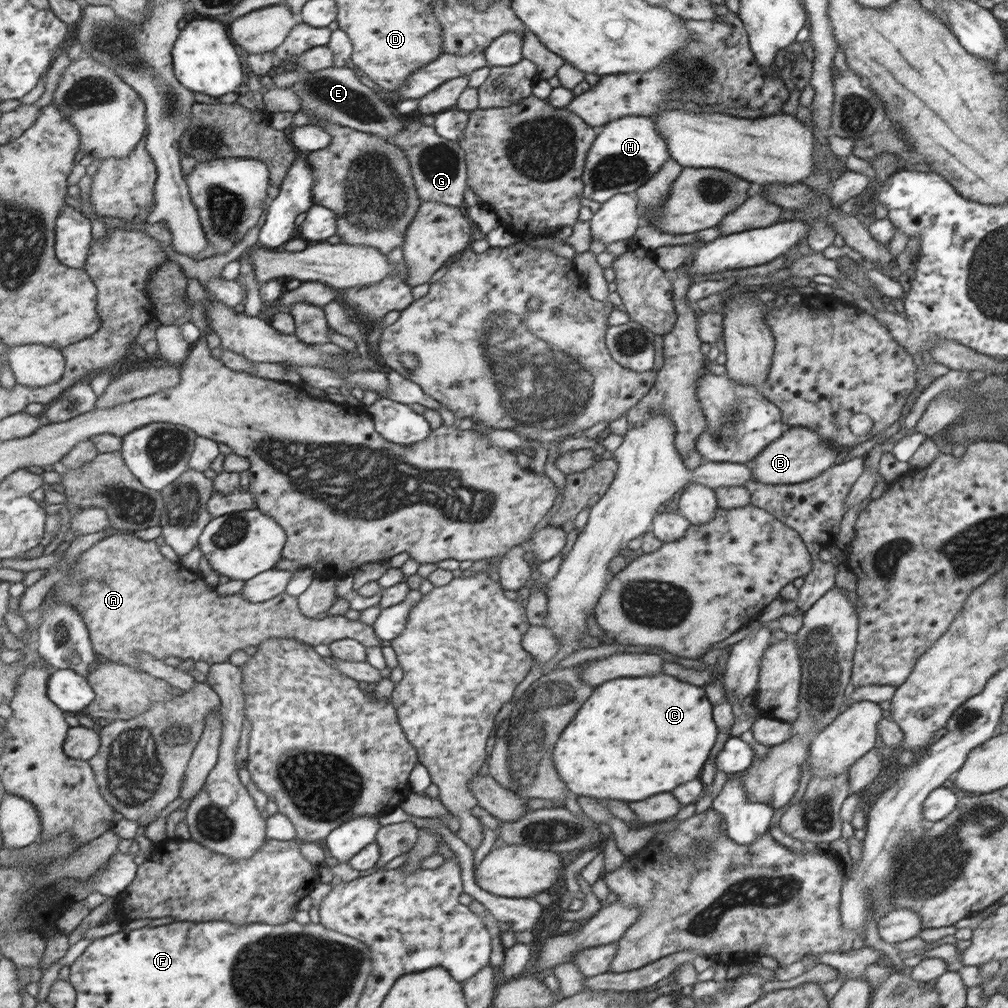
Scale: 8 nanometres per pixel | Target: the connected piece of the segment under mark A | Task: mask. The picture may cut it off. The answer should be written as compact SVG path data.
M123 532L121 534L115 534L113 536L109 536L102 540L101 542L92 546L87 552L84 552L79 558L79 574L75 578L67 577L66 580L59 583L58 590L58 598L65 603L70 603L73 607L79 610L85 625L90 630L90 636L92 638L93 647L96 653L101 655L102 657L106 657L109 661L113 662L121 662L121 664L129 664L129 666L137 668L137 670L143 671L143 667L141 667L141 661L139 661L140 653L149 654L153 656L155 659L166 660L166 661L178 661L183 659L193 659L204 660L209 663L211 666L215 663L222 663L229 661L229 657L239 650L244 650L249 646L259 647L264 641L270 640L271 638L289 638L289 639L297 639L311 647L315 647L317 645L327 645L328 647L334 642L343 640L345 638L351 638L357 640L359 644L361 644L364 648L370 648L371 646L380 647L380 642L373 634L373 630L369 625L363 625L359 623L359 620L349 620L349 618L345 618L345 616L328 616L323 620L316 620L308 618L301 613L299 607L299 600L295 596L291 596L291 594L279 594L279 596L275 596L275 598L267 600L266 602L253 603L249 600L246 600L241 594L231 596L230 598L224 598L223 596L219 596L217 592L215 592L212 588L208 588L207 590L203 590L201 594L197 594L193 596L191 593L186 593L189 586L193 584L193 582L197 582L197 580L203 580L200 572L188 569L183 566L181 562L171 562L161 554L161 550L159 550L161 540L150 540L145 541L141 540L141 538L137 538L133 532Z

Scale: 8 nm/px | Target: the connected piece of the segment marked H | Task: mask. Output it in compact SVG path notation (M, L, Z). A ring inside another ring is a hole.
M623 116L619 120L612 120L601 127L599 135L587 151L586 169L582 175L583 198L603 203L613 195L633 195L635 190L658 172L668 158L670 153L662 137L655 133L650 118Z

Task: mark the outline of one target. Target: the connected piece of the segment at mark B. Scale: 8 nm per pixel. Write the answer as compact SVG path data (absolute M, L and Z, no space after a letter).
M788 427L773 443L767 446L747 464L751 479L761 484L795 484L813 479L827 470L835 460L835 452L827 446L819 433L803 427Z

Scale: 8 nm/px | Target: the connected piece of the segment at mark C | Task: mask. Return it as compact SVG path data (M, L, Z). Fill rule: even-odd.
M655 674L649 678L621 677L594 687L591 700L578 709L579 714L572 720L571 728L568 725L563 729L555 742L555 771L567 790L577 796L635 802L657 792L669 792L677 784L696 778L715 740L711 704L699 685L679 682L675 678L665 674Z

